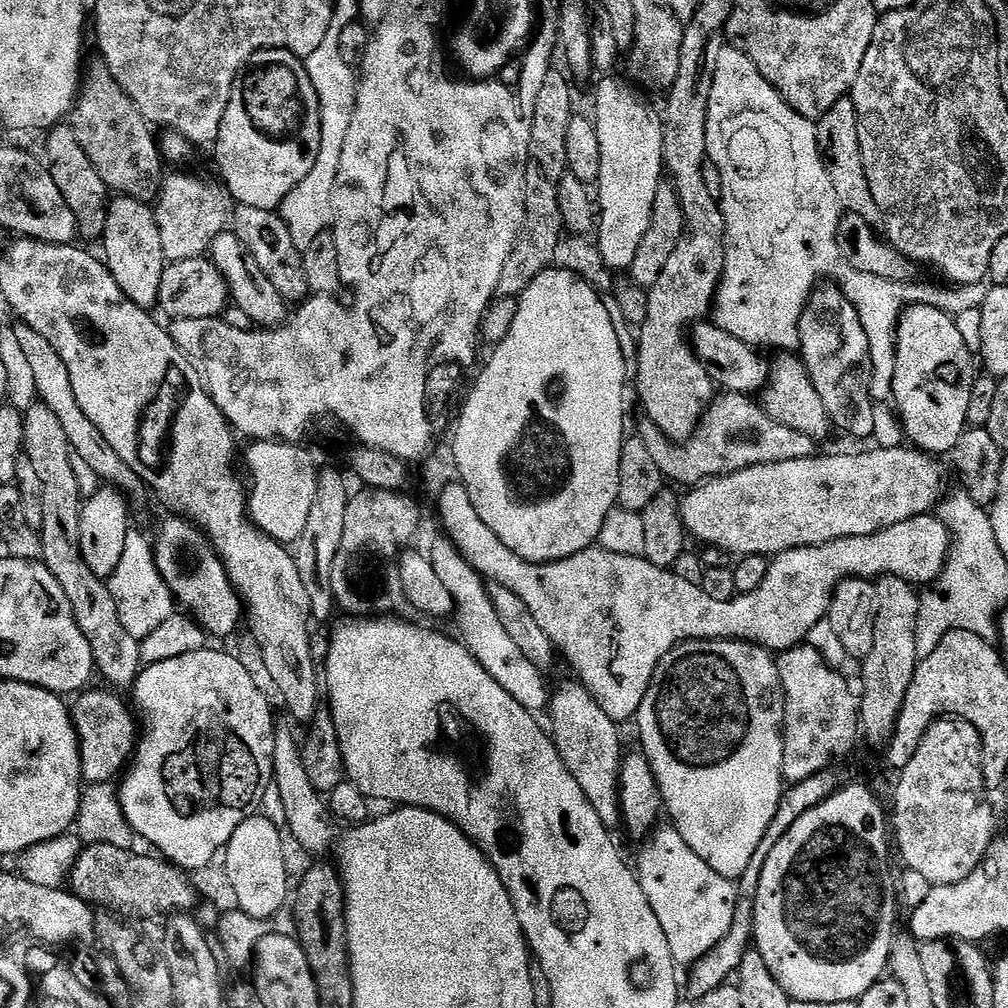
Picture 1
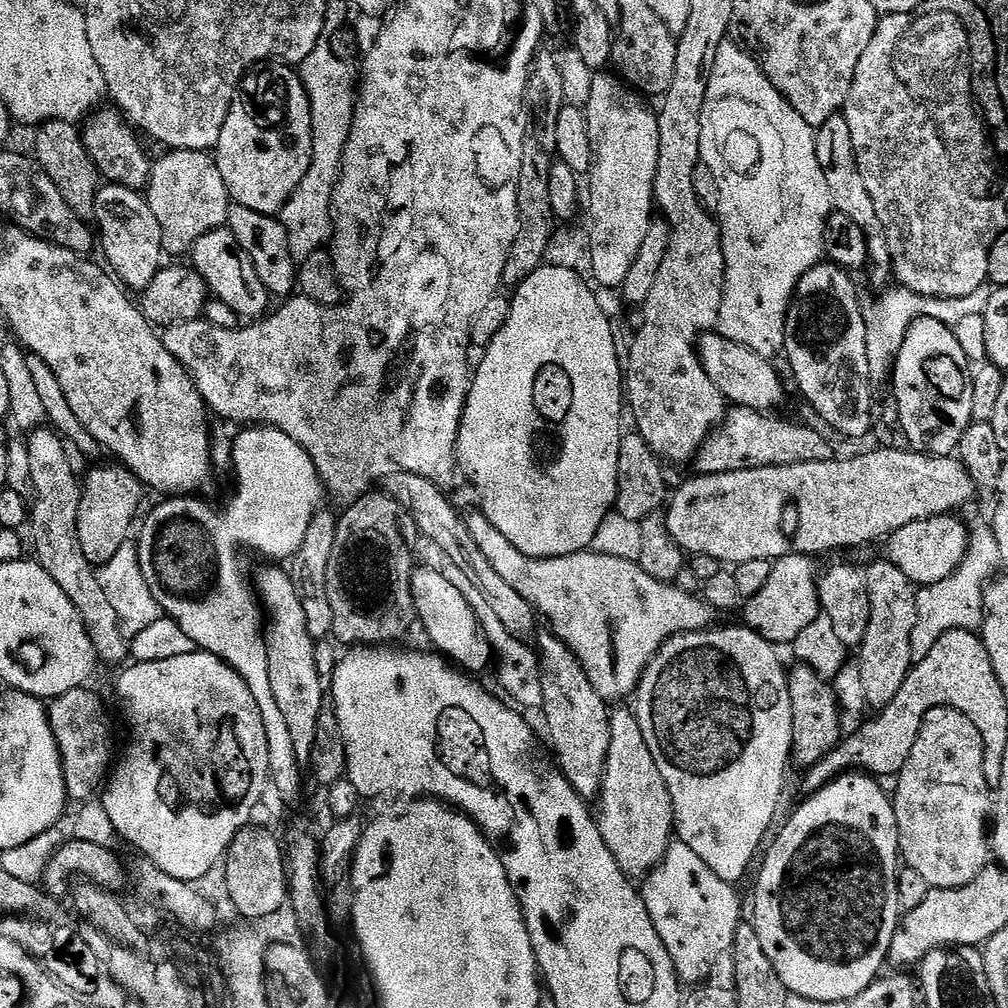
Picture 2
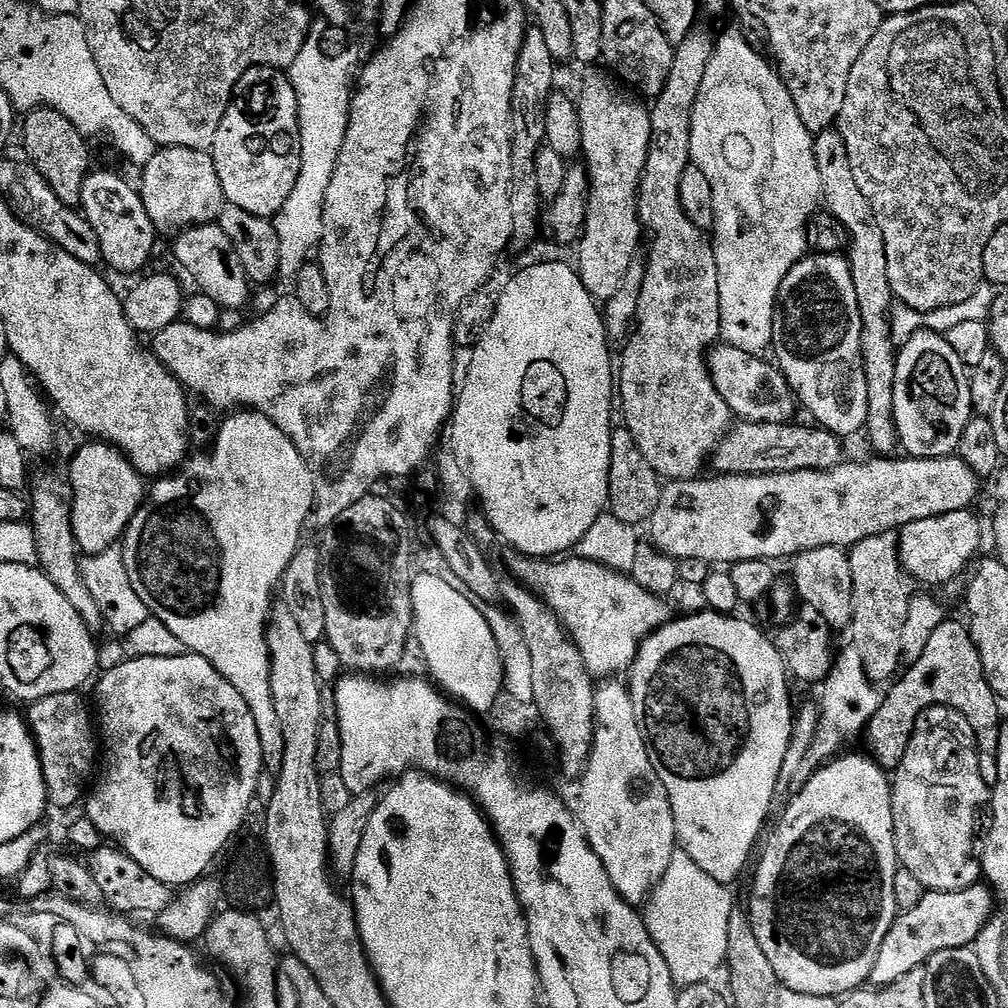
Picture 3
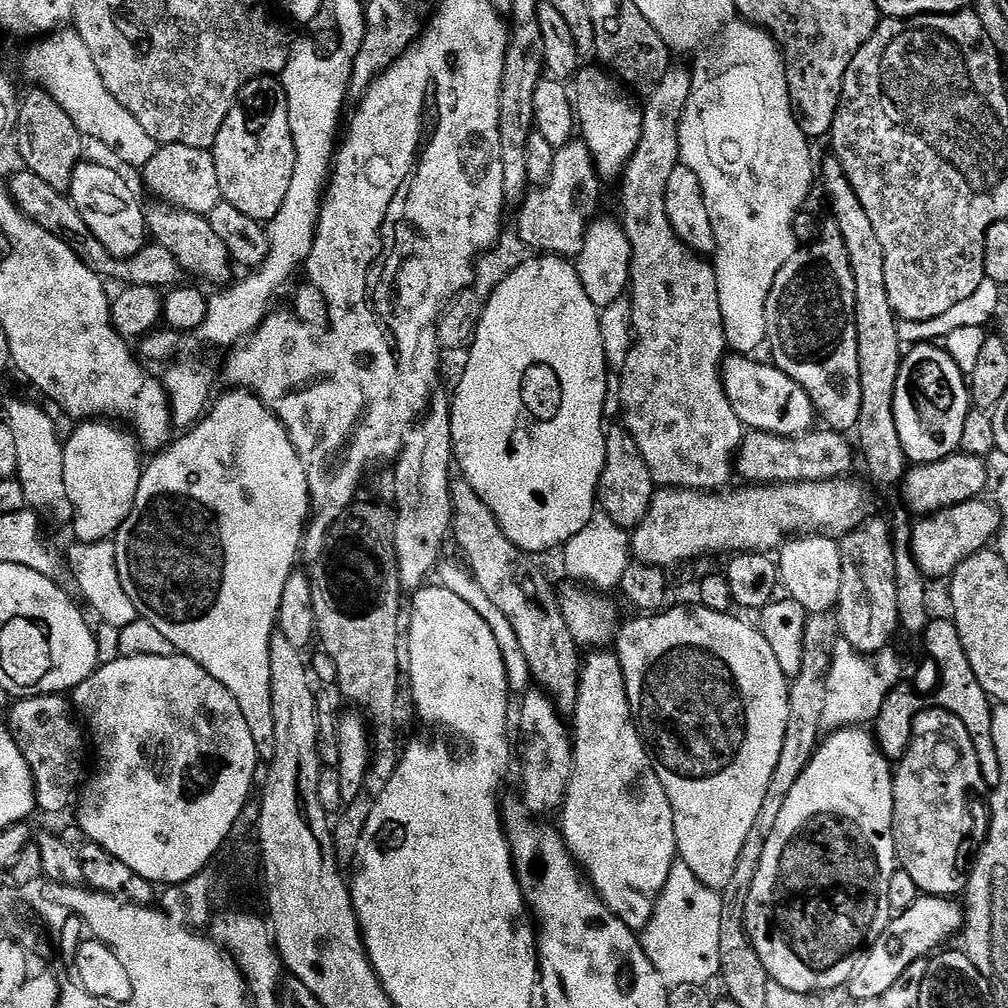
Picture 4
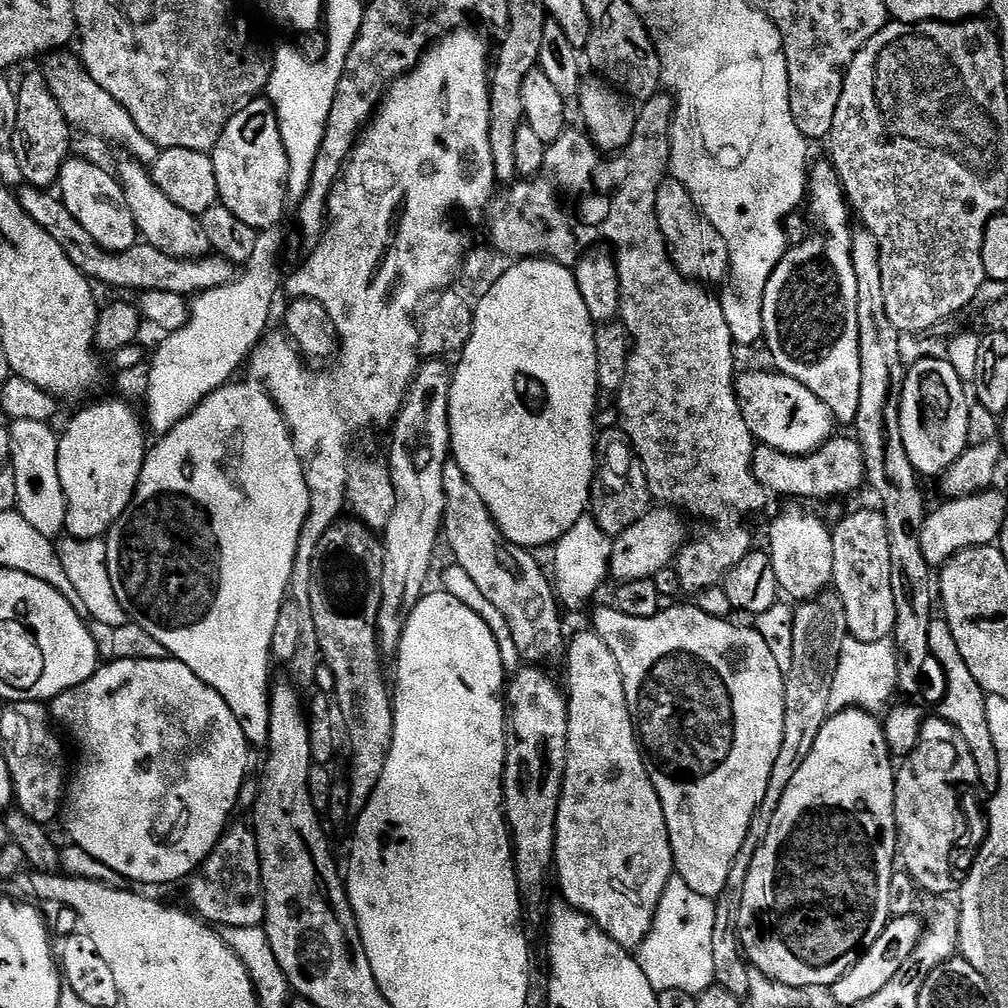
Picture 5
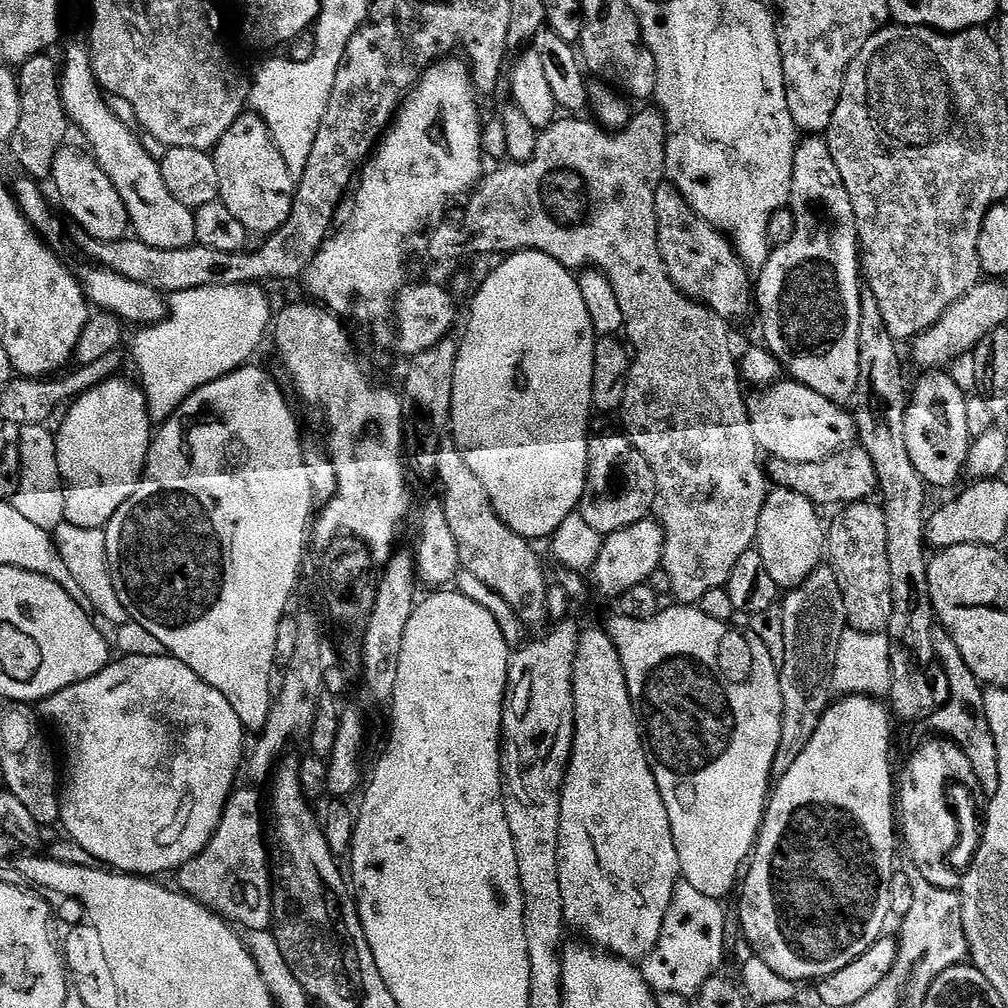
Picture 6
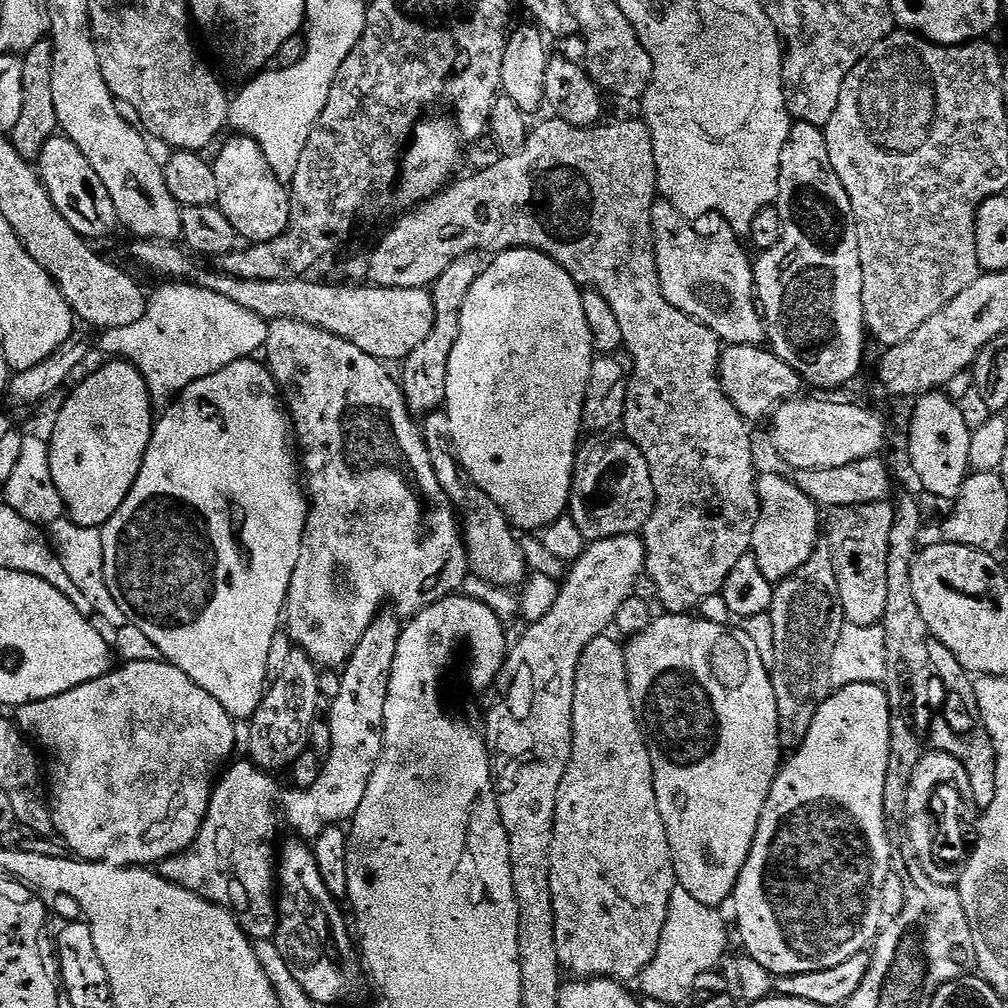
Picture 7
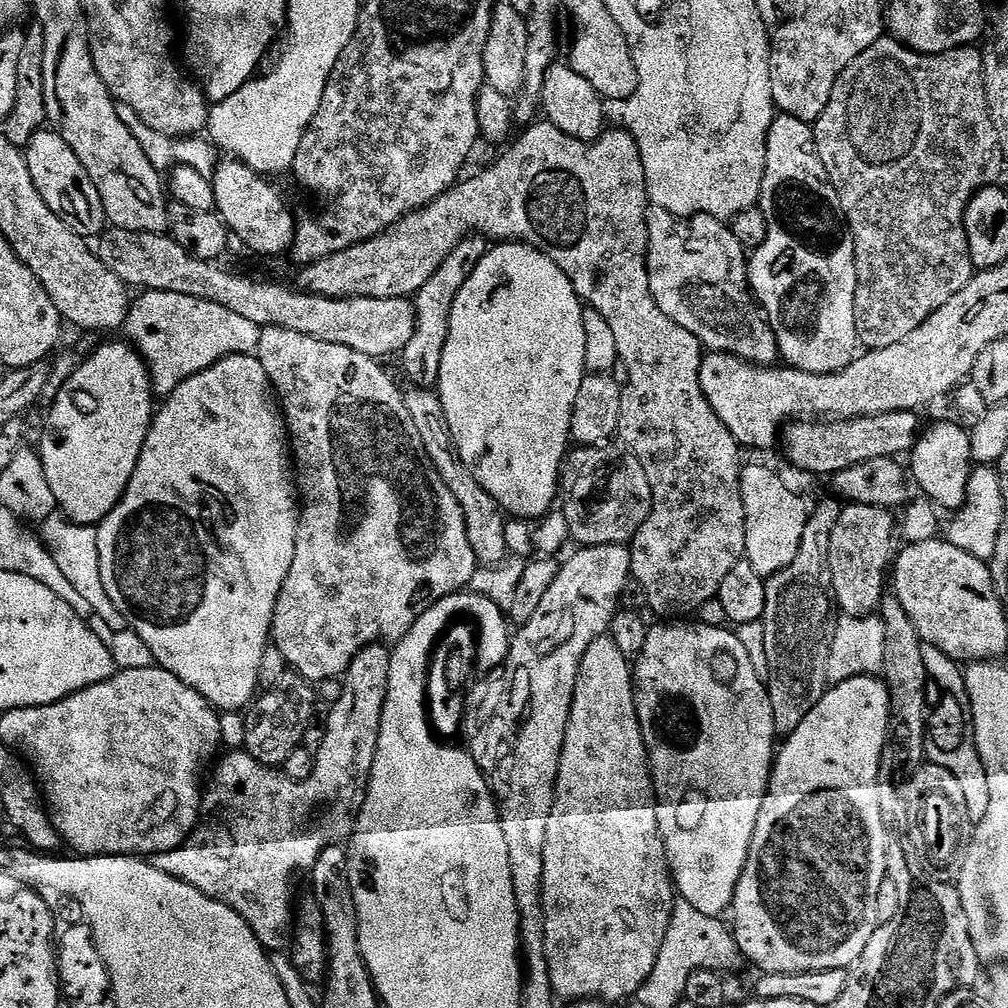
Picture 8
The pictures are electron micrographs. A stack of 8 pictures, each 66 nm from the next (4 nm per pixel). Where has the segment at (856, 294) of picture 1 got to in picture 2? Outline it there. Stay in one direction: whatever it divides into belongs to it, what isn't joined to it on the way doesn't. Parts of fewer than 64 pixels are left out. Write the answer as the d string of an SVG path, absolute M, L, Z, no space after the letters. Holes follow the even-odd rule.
M991 283L978 286L973 294L962 298L936 299L933 296L924 296L914 293L909 288L899 284L885 289L874 304L865 305L864 315L867 326L867 361L870 362L870 374L875 385L884 385L889 381L898 353L901 352L902 342L908 333L910 325L919 317L934 318L935 321L954 328L970 318L981 317L986 306L989 305L994 288Z

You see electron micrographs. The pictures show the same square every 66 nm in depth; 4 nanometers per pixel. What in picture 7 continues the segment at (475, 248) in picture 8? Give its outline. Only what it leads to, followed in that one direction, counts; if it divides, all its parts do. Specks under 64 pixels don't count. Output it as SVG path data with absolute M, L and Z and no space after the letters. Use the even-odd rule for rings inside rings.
M467 252L462 258L454 258L454 262L450 262L450 266L446 266L446 270L442 270L442 274L430 285L434 304L434 324L426 342L422 342L418 350L414 350L404 359L404 373L399 373L398 376L398 383L404 393L404 401L408 404L409 412L427 414L437 411L443 405L446 398L446 370L450 362L450 350L454 350L454 342L458 340L462 302L466 302L470 286L474 286L485 267L481 253Z

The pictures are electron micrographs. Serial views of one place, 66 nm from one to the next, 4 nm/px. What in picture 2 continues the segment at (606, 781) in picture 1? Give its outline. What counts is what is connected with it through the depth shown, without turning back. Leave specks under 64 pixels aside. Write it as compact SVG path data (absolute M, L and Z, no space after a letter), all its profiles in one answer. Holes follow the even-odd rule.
M550 630L540 634L535 637L537 640L534 643L539 655L539 707L544 710L544 724L548 727L548 740L552 743L551 755L576 793L586 802L592 802L600 795L604 763L608 757L610 708L598 690L594 690L574 650L570 650L570 646L566 646L566 642L559 640Z

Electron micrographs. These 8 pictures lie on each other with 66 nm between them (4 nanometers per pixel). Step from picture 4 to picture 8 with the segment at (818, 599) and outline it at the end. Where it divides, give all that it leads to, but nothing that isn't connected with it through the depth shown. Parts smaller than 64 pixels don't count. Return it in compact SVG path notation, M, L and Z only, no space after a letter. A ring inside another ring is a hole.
M745 463L740 469L740 493L744 503L744 517L746 518L746 550L744 555L747 562L754 570L767 578L778 574L778 570L786 570L790 562L794 562L798 554L798 546L802 546L802 534L808 525L810 515L809 505L804 505L804 500L796 492L791 492L784 485L784 480L776 472L771 472L764 464Z

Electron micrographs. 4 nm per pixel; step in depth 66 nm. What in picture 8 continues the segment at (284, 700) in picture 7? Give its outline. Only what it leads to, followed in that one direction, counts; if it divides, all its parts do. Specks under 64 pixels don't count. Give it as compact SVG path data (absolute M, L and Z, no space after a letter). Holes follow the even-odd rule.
M297 684L298 686L271 689L264 694L264 698L255 703L254 714L247 715L245 747L255 761L268 767L281 767L289 754L303 743L304 734L311 721L310 710L311 700L308 699L310 692L307 685Z

